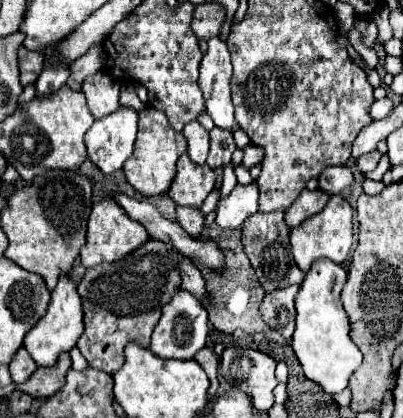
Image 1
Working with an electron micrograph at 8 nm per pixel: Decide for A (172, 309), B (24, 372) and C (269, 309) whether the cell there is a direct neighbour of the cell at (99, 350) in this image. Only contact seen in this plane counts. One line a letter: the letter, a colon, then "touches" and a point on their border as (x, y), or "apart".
A: touches (160, 317)
B: apart
C: apart

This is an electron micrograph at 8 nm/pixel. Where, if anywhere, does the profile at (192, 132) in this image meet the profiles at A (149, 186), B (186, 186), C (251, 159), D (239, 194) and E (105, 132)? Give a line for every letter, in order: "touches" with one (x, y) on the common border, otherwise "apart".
A: touches (186, 141)
B: touches (193, 161)
C: apart
D: apart
E: apart

